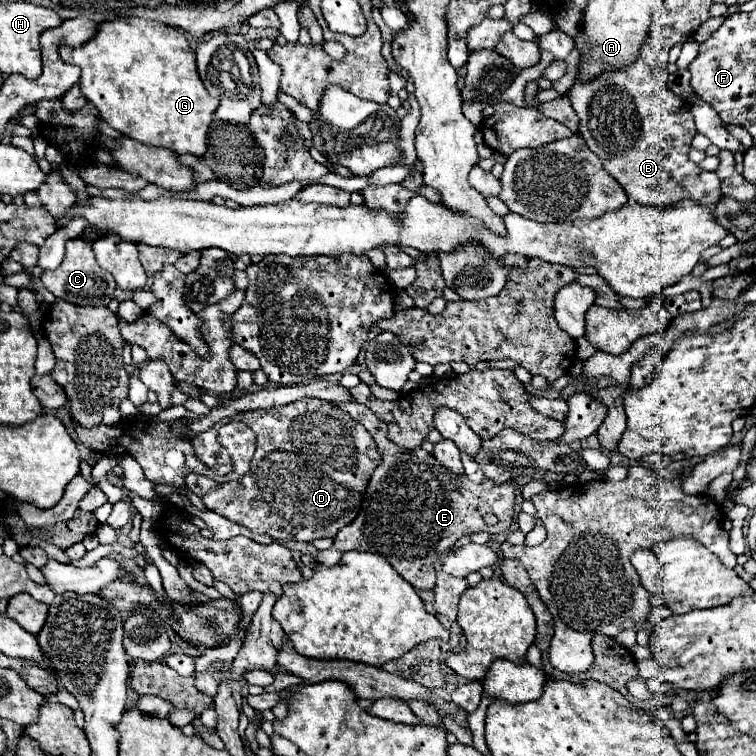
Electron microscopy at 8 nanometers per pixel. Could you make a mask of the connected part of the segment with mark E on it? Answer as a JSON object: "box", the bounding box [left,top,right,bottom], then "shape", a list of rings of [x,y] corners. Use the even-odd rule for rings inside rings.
{"box":[313,402,515,590],"shape":[[[335,402],[335,406],[343,408],[355,422],[367,428],[367,432],[377,442],[383,460],[369,480],[359,516],[337,532],[329,550],[313,554],[317,564],[335,566],[349,550],[373,552],[385,556],[397,574],[411,582],[415,590],[429,590],[435,586],[435,560],[451,550],[451,546],[461,536],[471,536],[479,530],[499,534],[509,528],[515,502],[513,482],[505,482],[501,486],[493,484],[491,480],[473,484],[467,476],[455,476],[447,472],[447,468],[439,466],[435,456],[423,448],[403,450],[387,440],[387,426],[379,422],[379,418],[363,404]],[[485,514],[497,516],[497,524],[487,524],[483,520]]]}

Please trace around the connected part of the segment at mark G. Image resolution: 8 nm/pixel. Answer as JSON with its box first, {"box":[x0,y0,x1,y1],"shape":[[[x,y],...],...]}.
{"box":[61,18,219,156],"shape":[[[115,18],[99,26],[95,38],[87,44],[69,50],[61,48],[61,58],[67,64],[75,64],[81,68],[81,92],[93,102],[99,110],[99,116],[115,130],[123,132],[123,136],[133,138],[147,146],[161,146],[175,154],[193,154],[203,156],[207,150],[207,130],[213,122],[213,112],[219,106],[219,100],[211,98],[197,74],[195,54],[179,28],[163,26],[155,20],[143,18]]]}

